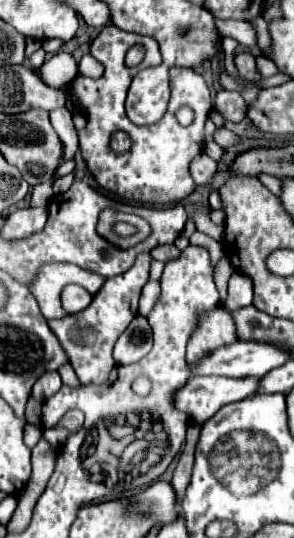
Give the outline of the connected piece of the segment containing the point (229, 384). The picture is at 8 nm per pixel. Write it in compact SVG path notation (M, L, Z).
M192 377L184 389L176 393L176 407L202 425L216 411L220 411L220 407L256 395L260 381L262 377Z

